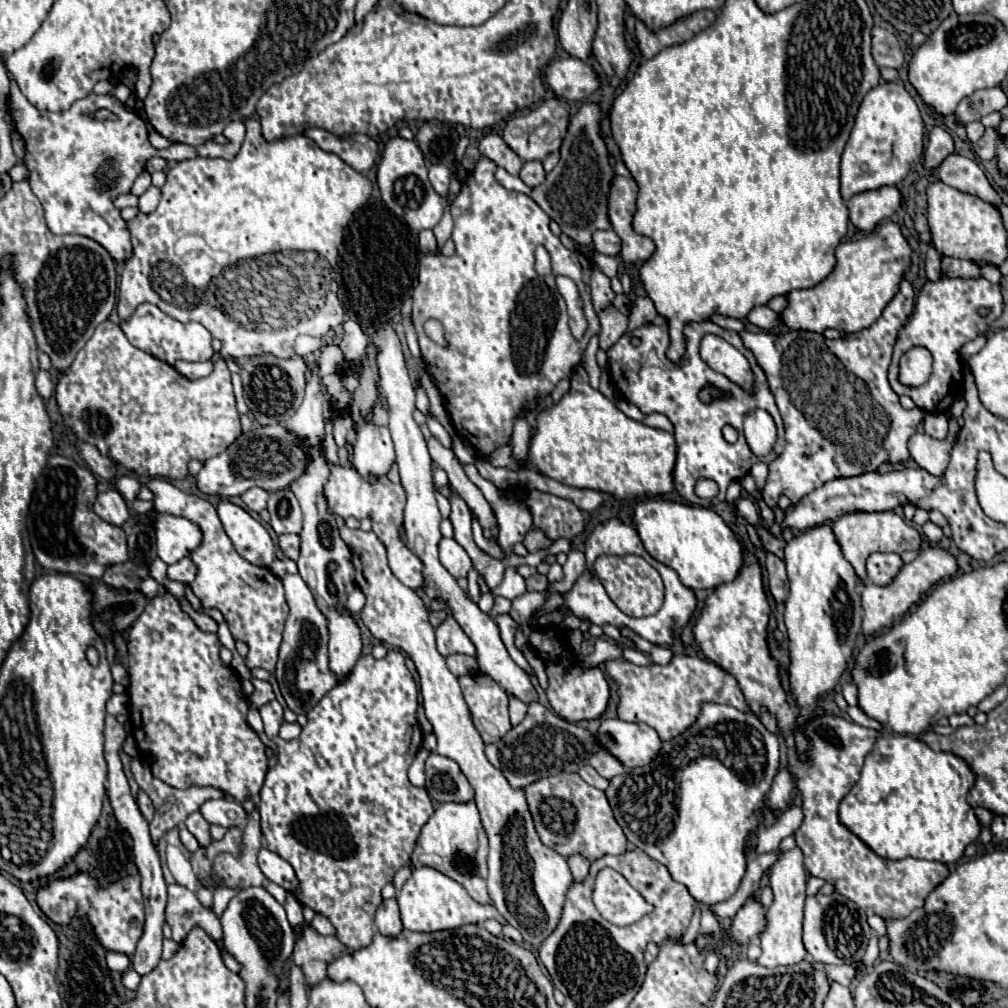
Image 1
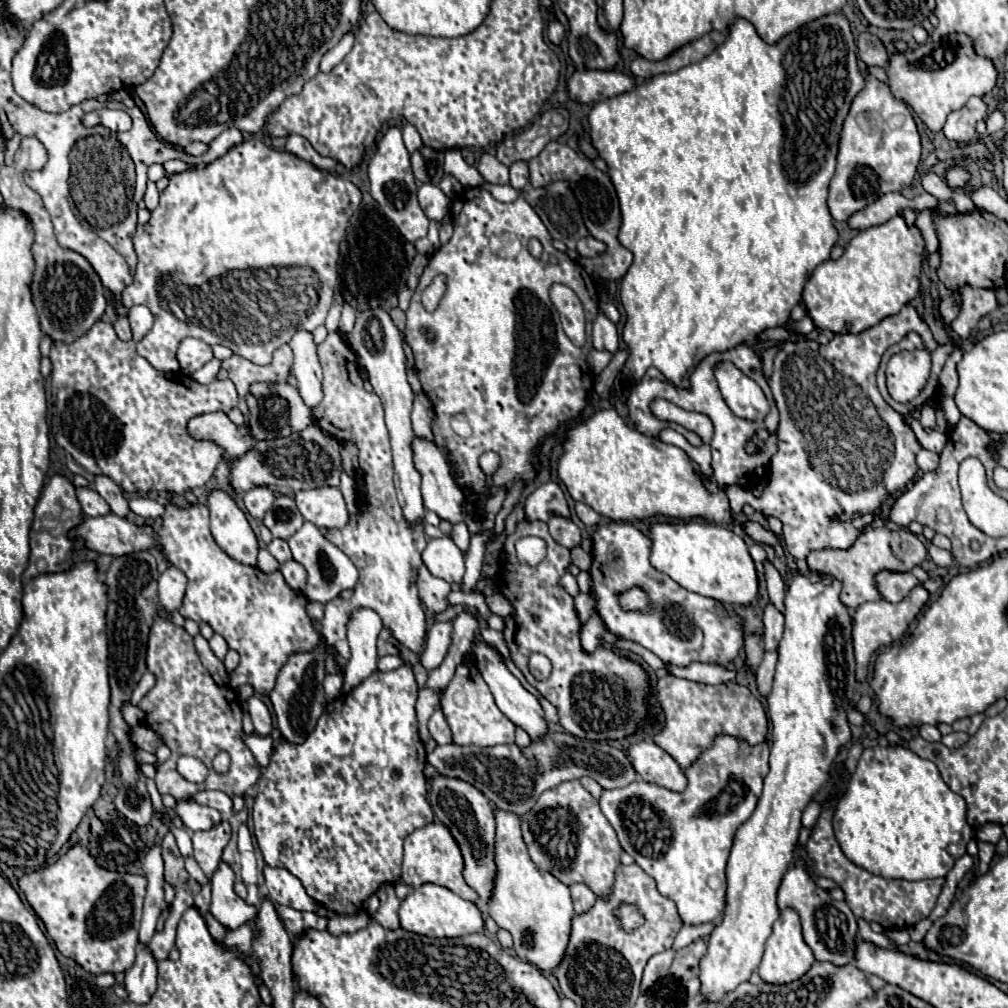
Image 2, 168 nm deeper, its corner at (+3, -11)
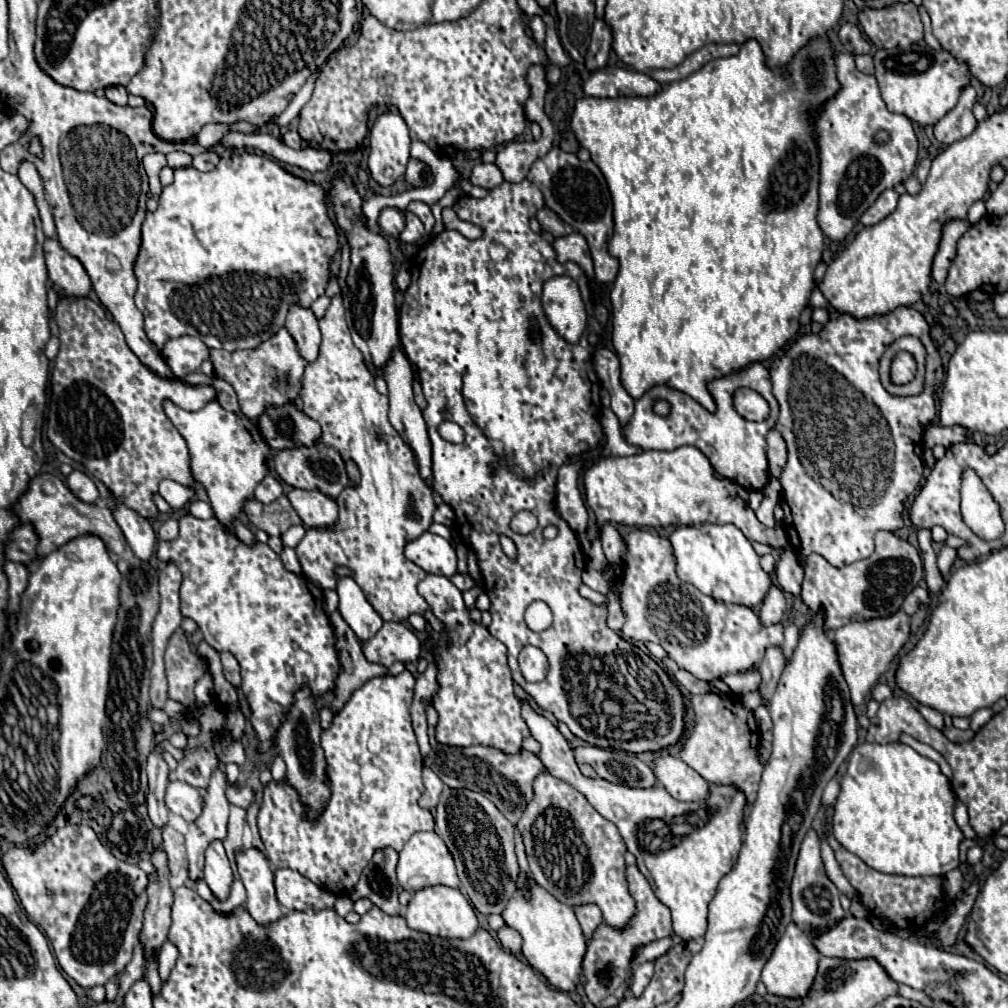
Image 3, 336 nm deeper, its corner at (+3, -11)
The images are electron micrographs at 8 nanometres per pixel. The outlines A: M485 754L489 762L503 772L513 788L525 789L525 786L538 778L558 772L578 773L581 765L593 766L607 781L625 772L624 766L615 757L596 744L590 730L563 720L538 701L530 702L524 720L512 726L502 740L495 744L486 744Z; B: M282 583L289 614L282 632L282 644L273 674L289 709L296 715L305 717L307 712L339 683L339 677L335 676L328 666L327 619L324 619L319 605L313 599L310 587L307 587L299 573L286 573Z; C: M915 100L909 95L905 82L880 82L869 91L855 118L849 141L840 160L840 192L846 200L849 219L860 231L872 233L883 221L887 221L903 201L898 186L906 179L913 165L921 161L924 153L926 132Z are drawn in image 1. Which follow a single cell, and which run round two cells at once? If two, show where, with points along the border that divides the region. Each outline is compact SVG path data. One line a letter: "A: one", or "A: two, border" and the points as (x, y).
A: one
B: one
C: two, border (897, 186), (883, 185), (875, 189), (867, 189), (855, 193), (846, 200)

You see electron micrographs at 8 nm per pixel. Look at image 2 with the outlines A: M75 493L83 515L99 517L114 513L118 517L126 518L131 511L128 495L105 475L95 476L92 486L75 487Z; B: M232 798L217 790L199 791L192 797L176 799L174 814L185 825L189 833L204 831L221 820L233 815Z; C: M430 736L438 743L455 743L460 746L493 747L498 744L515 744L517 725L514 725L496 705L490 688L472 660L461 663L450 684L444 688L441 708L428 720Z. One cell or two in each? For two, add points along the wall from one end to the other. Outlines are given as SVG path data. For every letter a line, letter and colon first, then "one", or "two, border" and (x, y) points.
A: two, border (92, 485), (105, 500), (111, 512)
B: two, border (192, 796), (197, 802), (214, 808), (223, 819)
C: two, border (441, 708), (441, 713), (453, 742)

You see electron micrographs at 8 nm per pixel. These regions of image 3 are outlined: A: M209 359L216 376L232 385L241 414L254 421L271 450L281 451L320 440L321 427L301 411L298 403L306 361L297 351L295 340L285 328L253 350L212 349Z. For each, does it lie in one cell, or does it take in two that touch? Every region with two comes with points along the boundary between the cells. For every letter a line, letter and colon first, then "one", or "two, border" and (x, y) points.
A: two, border (297, 401), (289, 401), (279, 405), (269, 404), (255, 422)

